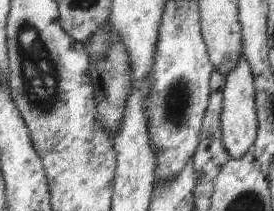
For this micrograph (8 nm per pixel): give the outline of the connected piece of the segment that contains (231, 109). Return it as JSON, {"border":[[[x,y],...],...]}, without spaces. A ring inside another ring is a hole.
{"border":[[[241,53],[236,66],[226,73],[225,77],[226,84],[223,88],[219,114],[221,143],[230,158],[239,159],[253,145],[257,129],[252,75]]]}

